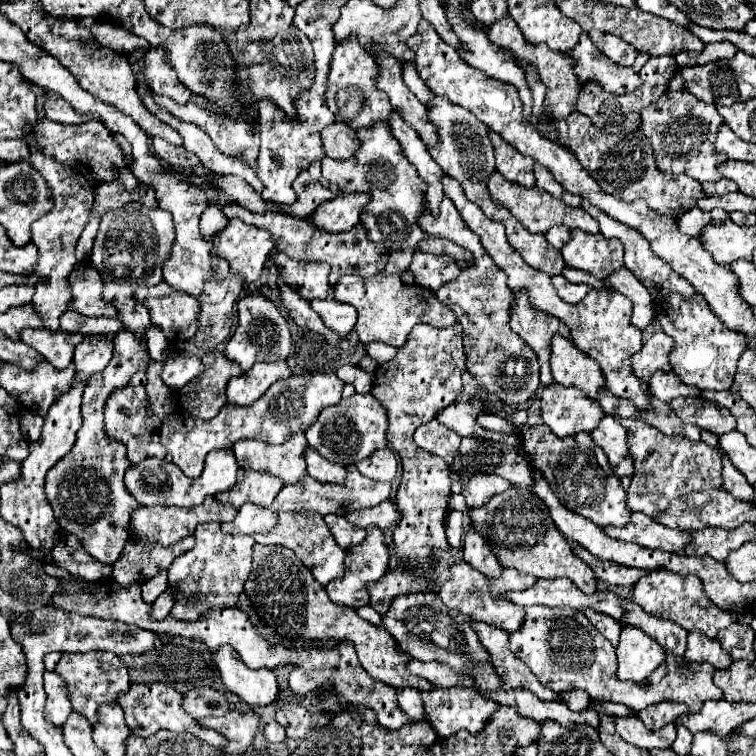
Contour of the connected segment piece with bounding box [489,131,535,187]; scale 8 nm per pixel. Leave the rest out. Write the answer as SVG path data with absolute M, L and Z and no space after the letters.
M489 133L489 139L495 149L495 159L497 159L497 171L507 179L513 181L521 187L533 187L535 185L535 175L533 175L533 159L521 155L515 147L505 143L501 135Z

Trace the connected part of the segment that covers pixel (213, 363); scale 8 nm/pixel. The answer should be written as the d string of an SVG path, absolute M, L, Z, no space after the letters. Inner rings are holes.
M221 351L203 357L203 373L179 389L179 403L195 419L213 419L227 403L225 385L231 377L241 375L241 367L225 359Z

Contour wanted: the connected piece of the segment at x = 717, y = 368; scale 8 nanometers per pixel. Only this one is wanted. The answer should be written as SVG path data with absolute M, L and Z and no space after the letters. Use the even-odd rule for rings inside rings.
M669 295L657 305L657 319L663 331L675 341L669 353L671 371L681 379L681 383L697 387L701 391L727 391L733 383L737 361L745 351L745 335L729 331L725 323L713 311L701 295L695 299L683 299L681 295Z

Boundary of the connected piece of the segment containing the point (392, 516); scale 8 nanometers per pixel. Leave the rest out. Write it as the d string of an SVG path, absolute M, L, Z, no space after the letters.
M385 501L365 511L351 511L349 515L345 515L345 519L349 519L349 523L353 523L355 527L367 529L369 525L375 525L379 529L385 529L399 523L399 511L391 501Z

